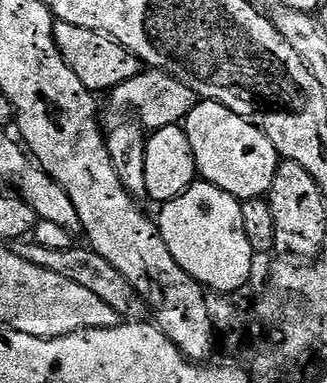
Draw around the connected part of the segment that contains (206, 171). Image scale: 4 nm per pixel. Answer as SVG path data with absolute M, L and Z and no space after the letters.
M208 101L194 102L183 120L183 126L191 141L198 176L204 182L242 201L260 199L268 192L277 172L279 156L275 145L271 145L261 128L231 113L223 105Z

